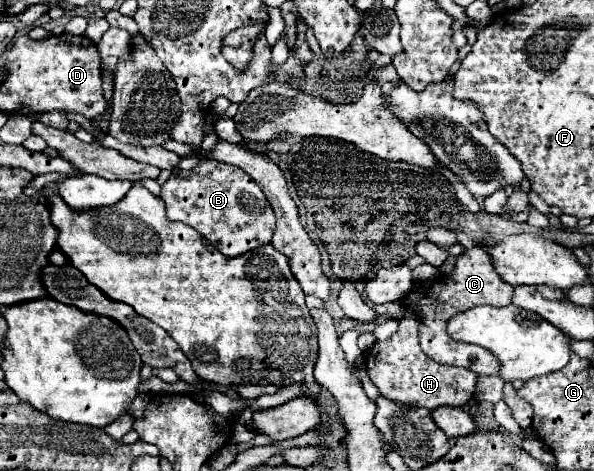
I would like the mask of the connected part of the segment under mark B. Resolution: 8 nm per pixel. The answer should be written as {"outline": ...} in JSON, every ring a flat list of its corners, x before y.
{"outline":[[205,158,193,170,181,170,161,186,161,198,167,206,167,218,195,228,227,258,245,254,257,246,269,244,275,230,275,214,265,194,241,168]]}

